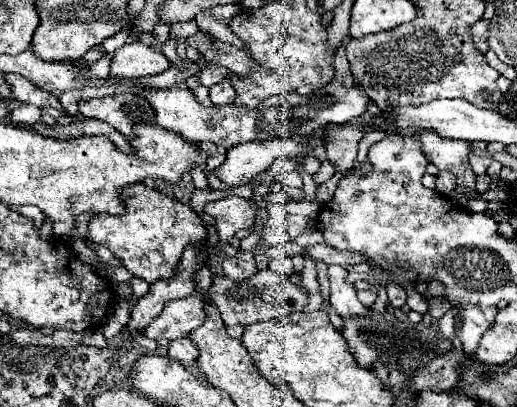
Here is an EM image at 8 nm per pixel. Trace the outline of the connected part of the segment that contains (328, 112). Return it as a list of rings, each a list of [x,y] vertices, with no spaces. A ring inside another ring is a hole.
[[[349,36],[339,46],[339,52],[335,56],[335,74],[331,82],[319,90],[315,90],[311,96],[299,96],[299,94],[287,94],[287,96],[269,96],[263,100],[257,108],[237,108],[233,104],[225,106],[213,106],[205,108],[197,102],[191,90],[185,88],[167,88],[167,90],[143,90],[143,96],[149,100],[149,104],[155,108],[155,120],[161,128],[179,132],[191,142],[213,142],[223,148],[233,148],[243,142],[253,140],[273,140],[273,138],[291,138],[291,136],[307,136],[315,130],[323,128],[325,124],[349,124],[351,118],[359,118],[367,106],[371,104],[369,96],[365,94],[363,86],[355,82],[347,56],[343,52],[343,46],[347,44]]]

